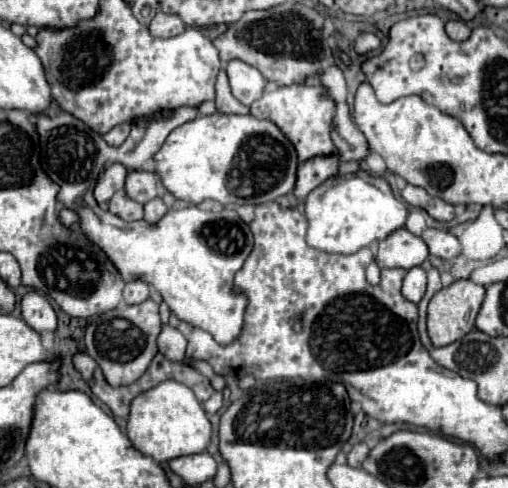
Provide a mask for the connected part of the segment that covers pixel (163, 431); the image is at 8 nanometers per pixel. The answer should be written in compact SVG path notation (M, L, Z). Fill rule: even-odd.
M165 380L163 384L151 388L151 396L149 392L141 392L131 402L127 438L131 440L133 448L161 464L177 456L203 452L211 440L211 422L207 420L207 414L201 402L197 402L191 388L175 380Z

